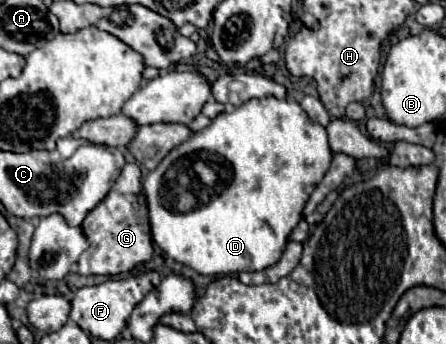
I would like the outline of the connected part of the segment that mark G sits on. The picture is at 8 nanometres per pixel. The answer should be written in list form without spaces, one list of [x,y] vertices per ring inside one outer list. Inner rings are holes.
[[[125,163],[117,183],[109,195],[85,217],[81,225],[89,239],[89,249],[81,253],[77,263],[79,275],[119,275],[131,271],[137,263],[145,263],[153,257],[151,227],[147,215],[147,199],[141,187],[141,169],[137,163]]]

